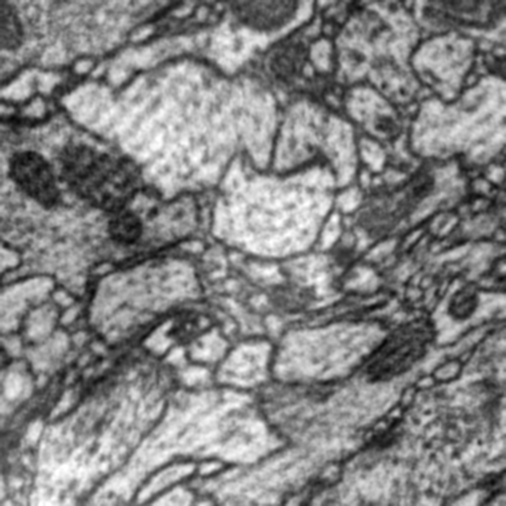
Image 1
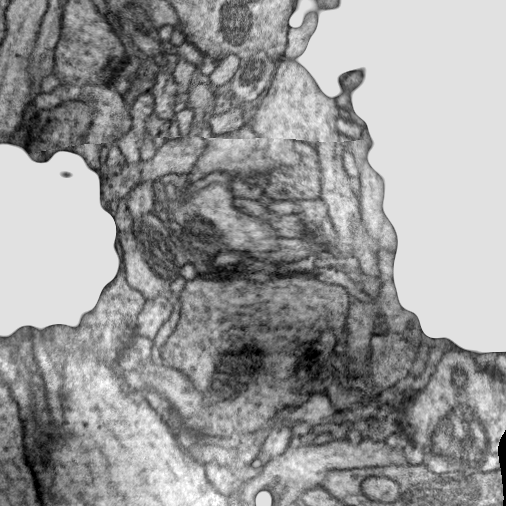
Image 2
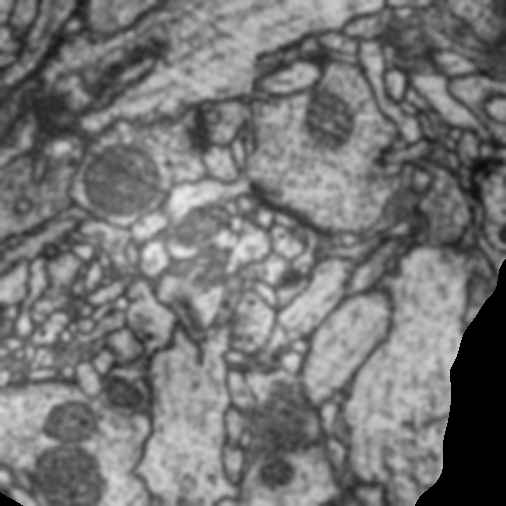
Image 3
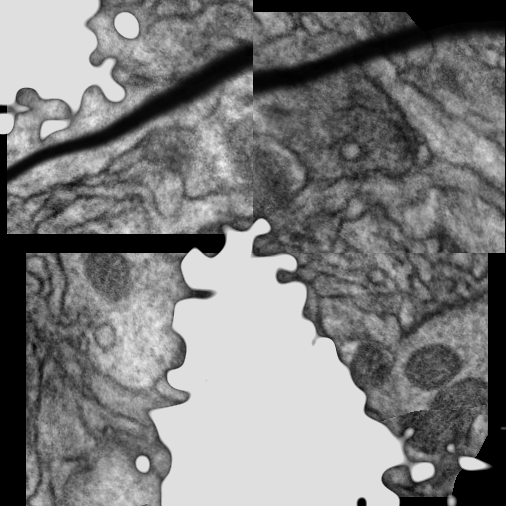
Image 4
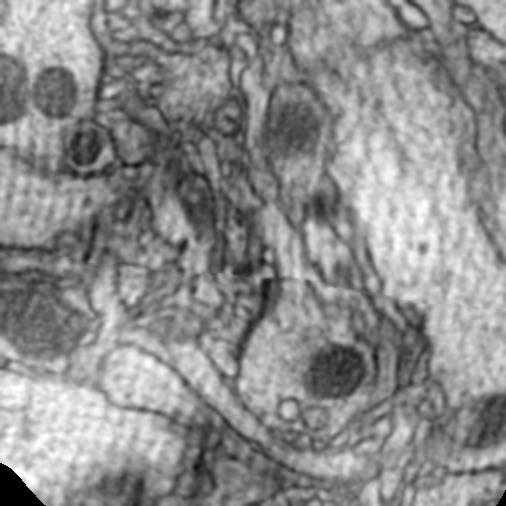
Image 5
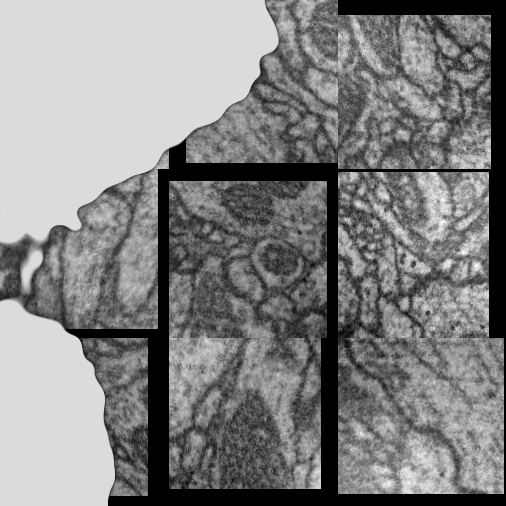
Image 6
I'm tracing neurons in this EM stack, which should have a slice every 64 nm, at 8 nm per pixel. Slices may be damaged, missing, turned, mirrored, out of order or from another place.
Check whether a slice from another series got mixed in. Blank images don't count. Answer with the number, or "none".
1

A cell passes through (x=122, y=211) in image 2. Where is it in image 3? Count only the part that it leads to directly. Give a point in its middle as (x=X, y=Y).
(x=145, y=227)

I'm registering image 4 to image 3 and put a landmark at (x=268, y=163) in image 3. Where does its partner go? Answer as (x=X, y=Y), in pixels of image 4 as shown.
(x=172, y=276)

